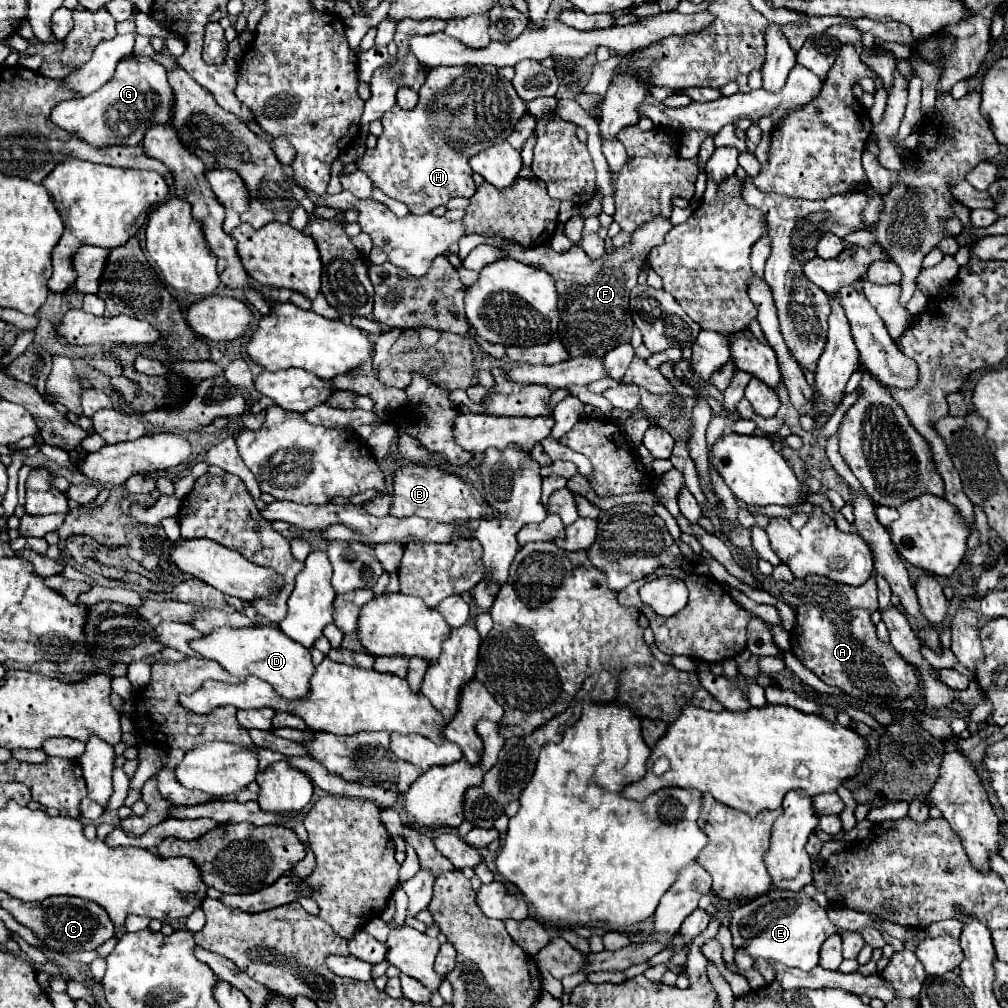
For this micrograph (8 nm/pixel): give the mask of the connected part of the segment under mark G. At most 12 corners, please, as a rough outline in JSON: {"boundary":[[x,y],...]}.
{"boundary":[[129,56],[51,120],[93,146],[139,144],[167,124],[165,68]]}

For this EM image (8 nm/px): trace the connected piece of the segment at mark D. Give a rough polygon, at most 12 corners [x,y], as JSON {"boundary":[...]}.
{"boundary":[[213,628],[189,646],[289,700],[315,670],[279,628]]}

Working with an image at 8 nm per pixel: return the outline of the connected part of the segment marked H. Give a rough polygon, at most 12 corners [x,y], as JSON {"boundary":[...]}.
{"boundary":[[495,66],[431,68],[357,160],[427,214],[527,110]]}

